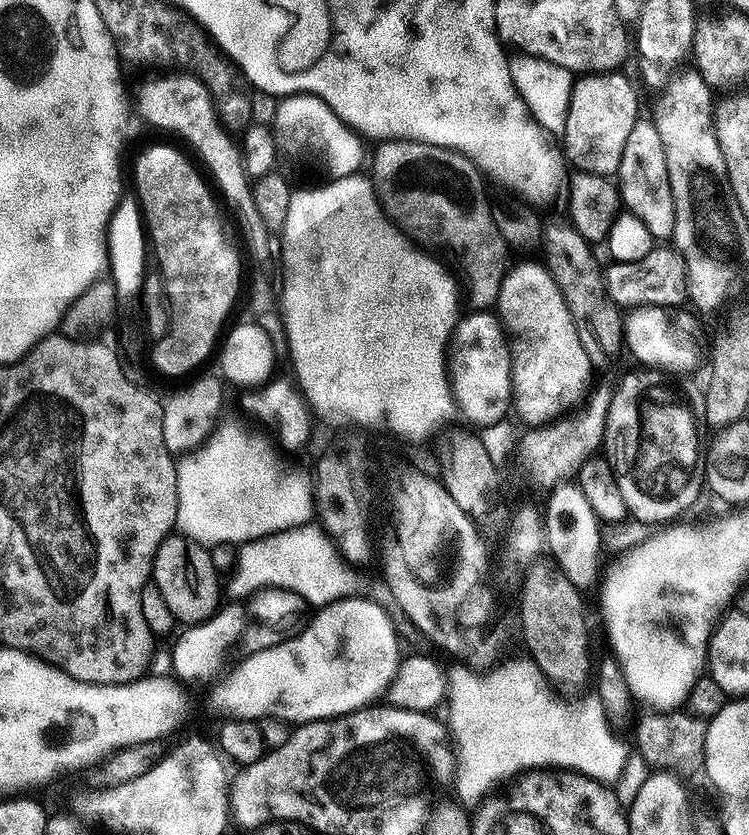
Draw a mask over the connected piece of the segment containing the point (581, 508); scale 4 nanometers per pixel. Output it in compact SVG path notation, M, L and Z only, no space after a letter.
M559 481L549 489L549 492L546 506L544 505L542 510L547 553L552 554L565 581L570 582L578 590L585 590L584 588L590 587L593 583L594 586L600 576L600 521L590 509L590 504L577 483Z

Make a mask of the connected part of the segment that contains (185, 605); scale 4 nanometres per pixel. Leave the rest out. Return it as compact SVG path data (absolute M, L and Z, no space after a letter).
M183 534L170 535L158 546L158 554L154 554L151 583L158 586L158 594L162 594L170 614L174 614L176 621L184 626L209 620L217 614L222 604L222 576L214 566L211 551Z

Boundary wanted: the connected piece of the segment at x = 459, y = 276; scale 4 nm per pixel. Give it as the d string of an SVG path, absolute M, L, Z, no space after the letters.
M385 140L377 143L375 148L376 157L370 160L370 179L385 216L419 247L440 258L448 256L447 267L454 273L463 295L464 292L468 295L469 309L491 309L500 289L502 239L492 225L491 211L480 212L484 208L484 200L472 189L472 179L478 176L477 169L460 152L417 140Z

